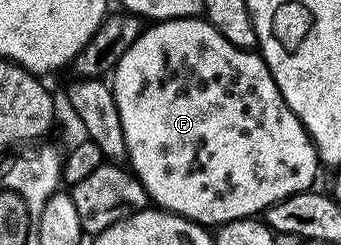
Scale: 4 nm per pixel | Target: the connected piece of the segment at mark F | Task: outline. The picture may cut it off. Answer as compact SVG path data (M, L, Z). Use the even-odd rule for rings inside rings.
M206 17L168 18L148 25L116 63L114 76L115 79L110 79L109 85L115 93L117 112L121 116L121 128L127 145L127 162L135 177L146 188L148 199L158 209L180 214L182 218L197 222L204 228L218 228L226 222L262 215L273 204L300 194L303 190L310 190L316 185L315 177L318 176L319 170L321 171L321 163L319 154L315 151L315 141L308 136L306 128L301 124L301 120L297 120L289 104L285 104L263 55L255 50L242 50L229 44L229 40L225 40L225 36L221 36L221 32L217 32L217 28L213 28L213 24L209 24Z

